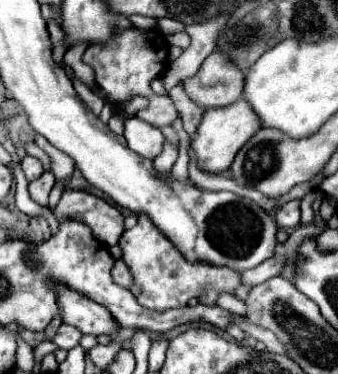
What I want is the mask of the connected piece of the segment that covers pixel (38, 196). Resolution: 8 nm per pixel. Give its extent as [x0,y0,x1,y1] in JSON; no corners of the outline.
[29,171,55,207]

